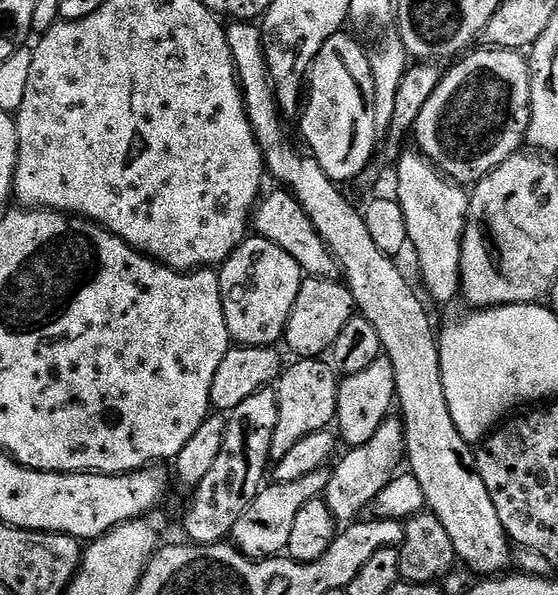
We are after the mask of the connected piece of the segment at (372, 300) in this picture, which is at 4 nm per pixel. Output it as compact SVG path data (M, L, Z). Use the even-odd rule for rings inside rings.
M232 22L226 31L244 94L244 109L271 179L273 176L281 180L284 183L281 185L291 191L314 222L314 228L336 258L343 283L348 285L356 303L356 312L378 332L383 355L394 366L398 412L400 408L399 415L404 421L406 464L422 488L427 507L446 526L446 534L450 534L450 542L454 542L456 555L463 563L465 560L484 578L503 573L512 560L513 545L502 526L502 518L498 518L490 490L486 490L486 482L482 482L482 474L476 469L473 445L458 434L458 426L450 418L446 390L442 390L437 329L432 329L423 302L400 273L397 261L378 250L374 238L370 238L363 211L336 189L337 181L330 179L311 155L300 153L292 145L268 73L261 29L252 22Z

